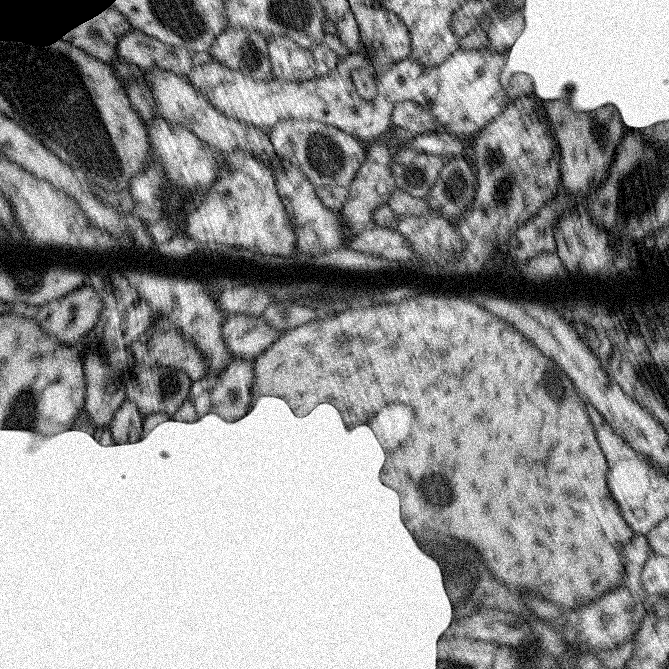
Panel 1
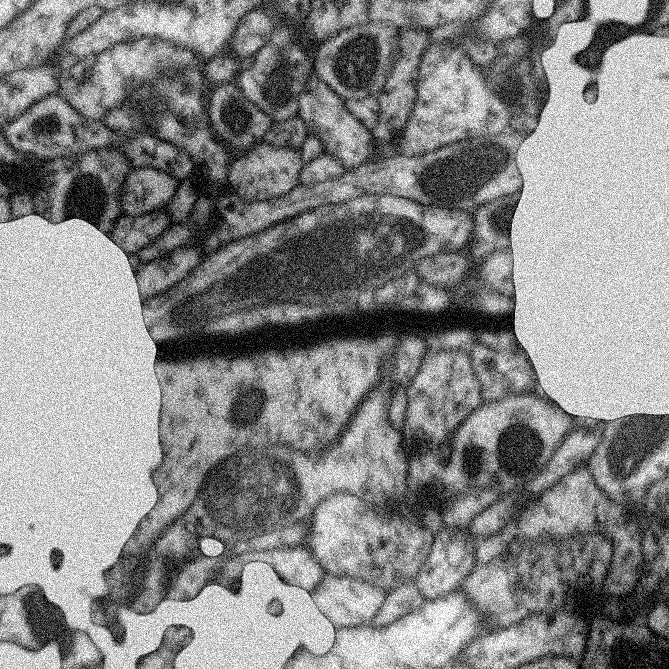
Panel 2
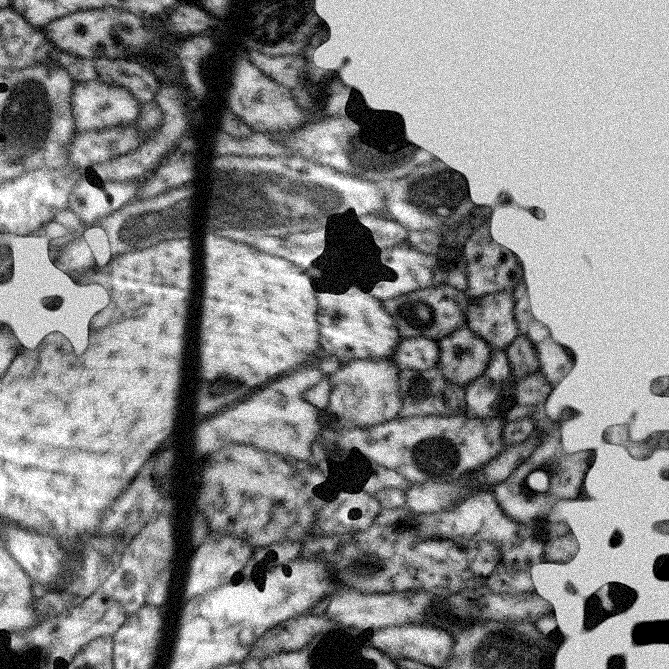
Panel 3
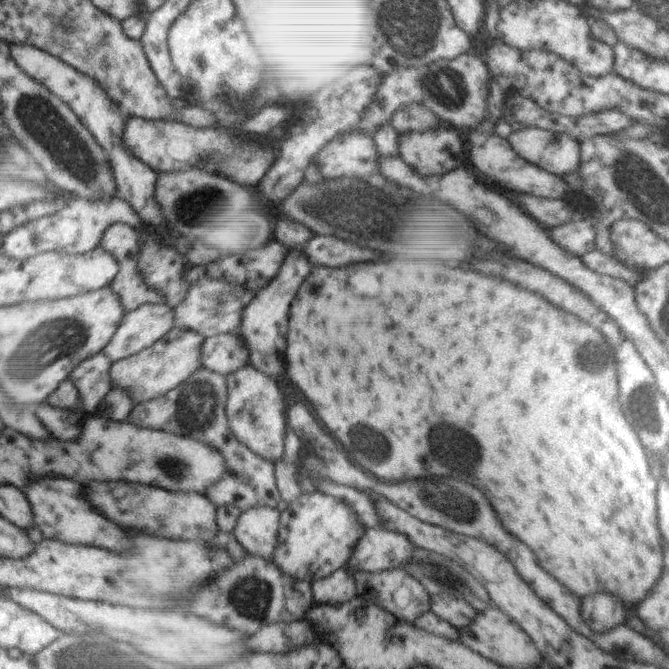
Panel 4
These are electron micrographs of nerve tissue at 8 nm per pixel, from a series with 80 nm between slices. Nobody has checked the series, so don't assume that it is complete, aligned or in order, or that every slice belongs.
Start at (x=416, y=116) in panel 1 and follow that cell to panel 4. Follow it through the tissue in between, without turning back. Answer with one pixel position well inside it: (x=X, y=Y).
(x=467, y=8)

